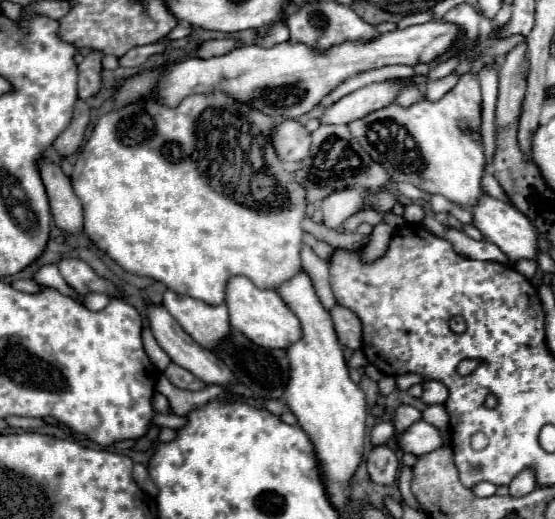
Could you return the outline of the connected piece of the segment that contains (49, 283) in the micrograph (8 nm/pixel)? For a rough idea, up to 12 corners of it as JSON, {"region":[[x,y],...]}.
{"region":[[54,263],[34,271],[40,287],[74,297],[74,289],[62,279]]}

